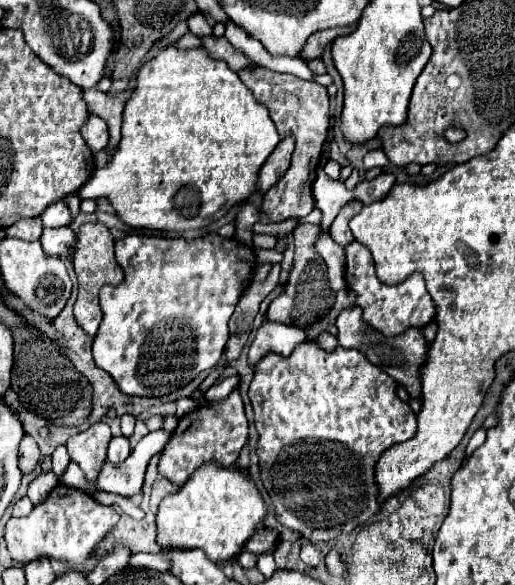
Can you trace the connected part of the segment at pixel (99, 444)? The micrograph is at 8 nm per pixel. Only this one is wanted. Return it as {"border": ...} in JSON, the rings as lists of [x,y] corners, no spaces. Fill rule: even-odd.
{"border":[[[96,422],[88,430],[70,436],[66,442],[70,460],[74,460],[88,480],[96,480],[102,462],[106,460],[106,448],[110,442],[110,426],[106,422]]]}

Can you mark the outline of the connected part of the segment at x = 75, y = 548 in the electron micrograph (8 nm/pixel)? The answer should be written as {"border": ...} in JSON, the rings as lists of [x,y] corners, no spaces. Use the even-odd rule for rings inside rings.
{"border":[[[58,484],[42,504],[34,506],[28,516],[8,520],[4,540],[10,556],[22,564],[40,556],[48,556],[78,568],[90,558],[94,546],[110,532],[116,522],[118,512],[112,506],[104,506],[92,500],[86,492],[78,492],[74,488],[68,490],[64,484]],[[82,516],[90,518],[84,520]]]}

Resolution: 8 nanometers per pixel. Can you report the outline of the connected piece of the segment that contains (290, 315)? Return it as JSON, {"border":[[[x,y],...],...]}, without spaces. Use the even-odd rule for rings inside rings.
{"border":[[[300,224],[294,228],[294,246],[296,246],[294,268],[286,282],[286,292],[270,302],[266,320],[284,322],[290,326],[310,326],[316,320],[316,316],[322,312],[322,308],[326,306],[330,290],[328,290],[328,280],[324,278],[326,266],[320,262],[318,252],[314,250],[318,234],[320,234],[320,226],[316,224]]]}

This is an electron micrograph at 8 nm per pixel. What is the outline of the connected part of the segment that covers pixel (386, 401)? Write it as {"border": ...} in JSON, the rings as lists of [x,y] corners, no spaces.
{"border":[[[306,342],[300,344],[290,358],[278,356],[278,354],[268,354],[254,372],[254,380],[250,384],[250,402],[254,408],[254,422],[256,422],[256,430],[258,430],[258,458],[260,458],[260,474],[262,474],[262,482],[266,492],[272,498],[274,504],[274,512],[276,512],[276,520],[280,524],[284,524],[286,528],[298,532],[302,538],[312,540],[312,542],[328,542],[334,540],[338,534],[348,534],[354,528],[358,528],[360,524],[364,524],[368,518],[372,518],[374,514],[380,512],[382,504],[378,502],[380,496],[380,488],[376,484],[376,462],[382,456],[382,452],[386,452],[390,446],[400,444],[410,440],[416,434],[416,414],[412,412],[412,408],[402,402],[396,394],[396,380],[390,378],[386,372],[382,372],[378,366],[374,366],[360,350],[356,348],[342,348],[336,346],[332,352],[322,350],[316,342]]]}

